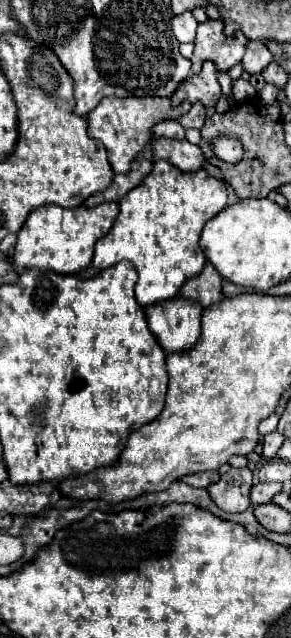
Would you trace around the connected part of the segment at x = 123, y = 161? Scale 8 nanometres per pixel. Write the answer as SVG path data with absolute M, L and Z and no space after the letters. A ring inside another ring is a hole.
M104 98L86 118L90 124L90 138L104 144L112 170L116 174L126 174L130 170L130 162L148 144L152 126L162 120L176 118L176 110L168 98Z

